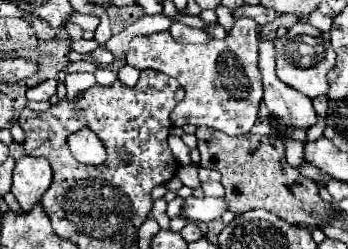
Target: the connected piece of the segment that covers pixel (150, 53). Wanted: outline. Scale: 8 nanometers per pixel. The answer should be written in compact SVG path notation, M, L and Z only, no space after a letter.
M236 18L234 28L228 30L228 36L222 40L210 40L204 44L180 44L176 42L168 32L158 32L150 36L138 36L130 42L126 64L134 66L138 70L152 68L162 74L168 74L180 82L186 96L176 104L172 110L170 122L172 126L208 126L214 130L220 130L230 136L248 134L248 130L258 120L258 104L262 100L262 88L260 88L260 72L256 70L258 60L258 34L256 34L256 22L252 18Z

